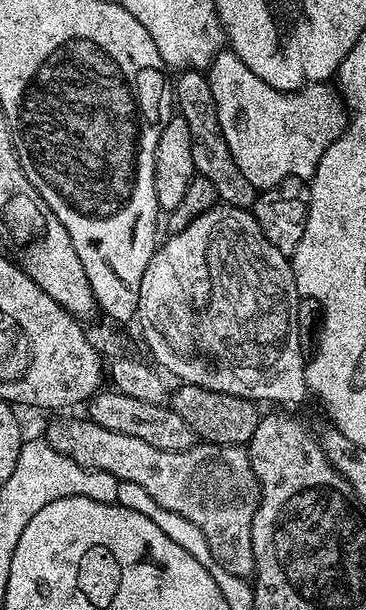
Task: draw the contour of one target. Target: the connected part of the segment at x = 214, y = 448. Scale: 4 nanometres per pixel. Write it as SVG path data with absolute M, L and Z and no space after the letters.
M87 416L55 419L49 426L47 441L56 450L66 454L68 458L75 459L79 465L89 470L103 470L115 475L122 482L139 484L160 506L191 520L201 529L207 536L207 544L211 544L211 552L215 552L217 561L231 572L235 572L235 576L249 578L254 573L251 528L261 497L261 488L257 484L249 451L245 446L217 446L214 442L202 441L186 450L160 450L155 448L155 444L147 444L147 440L139 436L123 436L123 432L111 432L95 424Z

